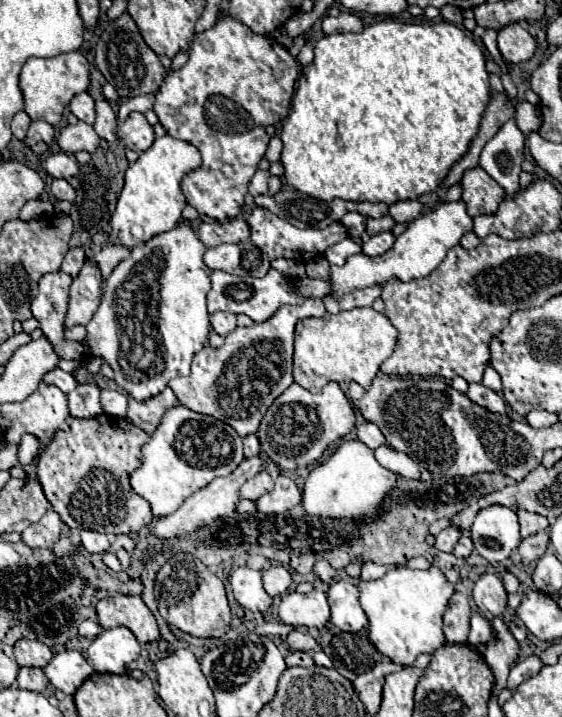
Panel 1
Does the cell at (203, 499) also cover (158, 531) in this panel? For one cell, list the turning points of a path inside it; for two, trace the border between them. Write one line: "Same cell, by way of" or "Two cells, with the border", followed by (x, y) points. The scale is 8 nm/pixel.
Same cell, by way of (183, 520)

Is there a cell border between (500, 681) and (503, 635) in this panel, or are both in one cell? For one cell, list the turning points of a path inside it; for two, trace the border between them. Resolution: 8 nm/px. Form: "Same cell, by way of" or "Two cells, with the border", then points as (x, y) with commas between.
Same cell, by way of (501, 678), (507, 659)

